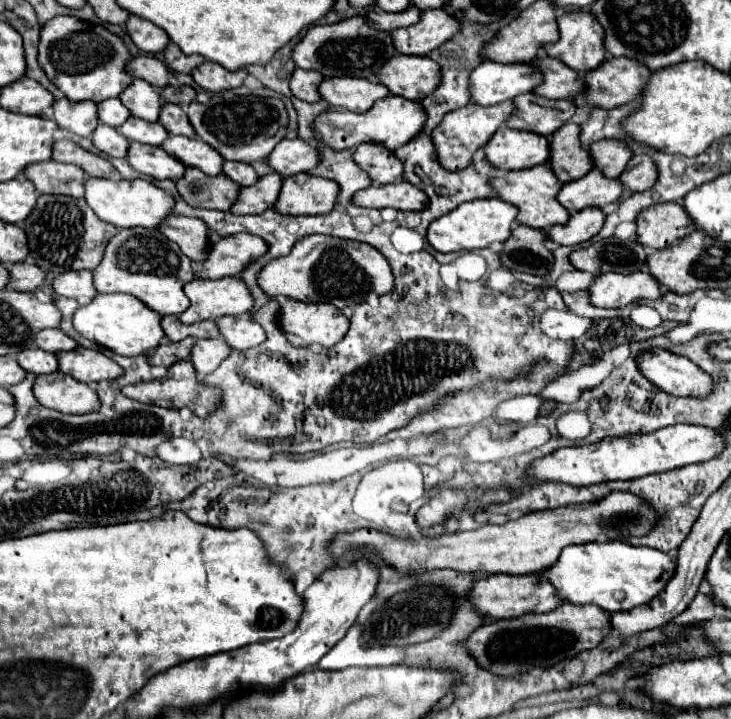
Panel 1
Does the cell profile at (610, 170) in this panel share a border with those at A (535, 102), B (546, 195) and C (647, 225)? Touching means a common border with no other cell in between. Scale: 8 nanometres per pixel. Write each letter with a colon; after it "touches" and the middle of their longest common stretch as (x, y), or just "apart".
A: apart
B: apart
C: apart

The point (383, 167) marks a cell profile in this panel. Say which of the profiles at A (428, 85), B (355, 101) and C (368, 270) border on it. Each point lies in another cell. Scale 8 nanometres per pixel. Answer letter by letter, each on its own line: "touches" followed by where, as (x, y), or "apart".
A: apart
B: apart
C: apart

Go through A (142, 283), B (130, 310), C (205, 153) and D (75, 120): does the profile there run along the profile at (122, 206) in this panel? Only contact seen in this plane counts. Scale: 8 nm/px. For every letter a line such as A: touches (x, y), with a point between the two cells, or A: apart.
A: touches (136, 227)
B: apart
C: apart
D: apart

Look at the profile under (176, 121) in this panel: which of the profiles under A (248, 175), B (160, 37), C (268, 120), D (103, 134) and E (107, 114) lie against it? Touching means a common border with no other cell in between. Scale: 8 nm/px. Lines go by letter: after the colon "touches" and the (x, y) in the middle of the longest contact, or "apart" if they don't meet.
A: apart
B: apart
C: touches (191, 125)
D: apart
E: apart

